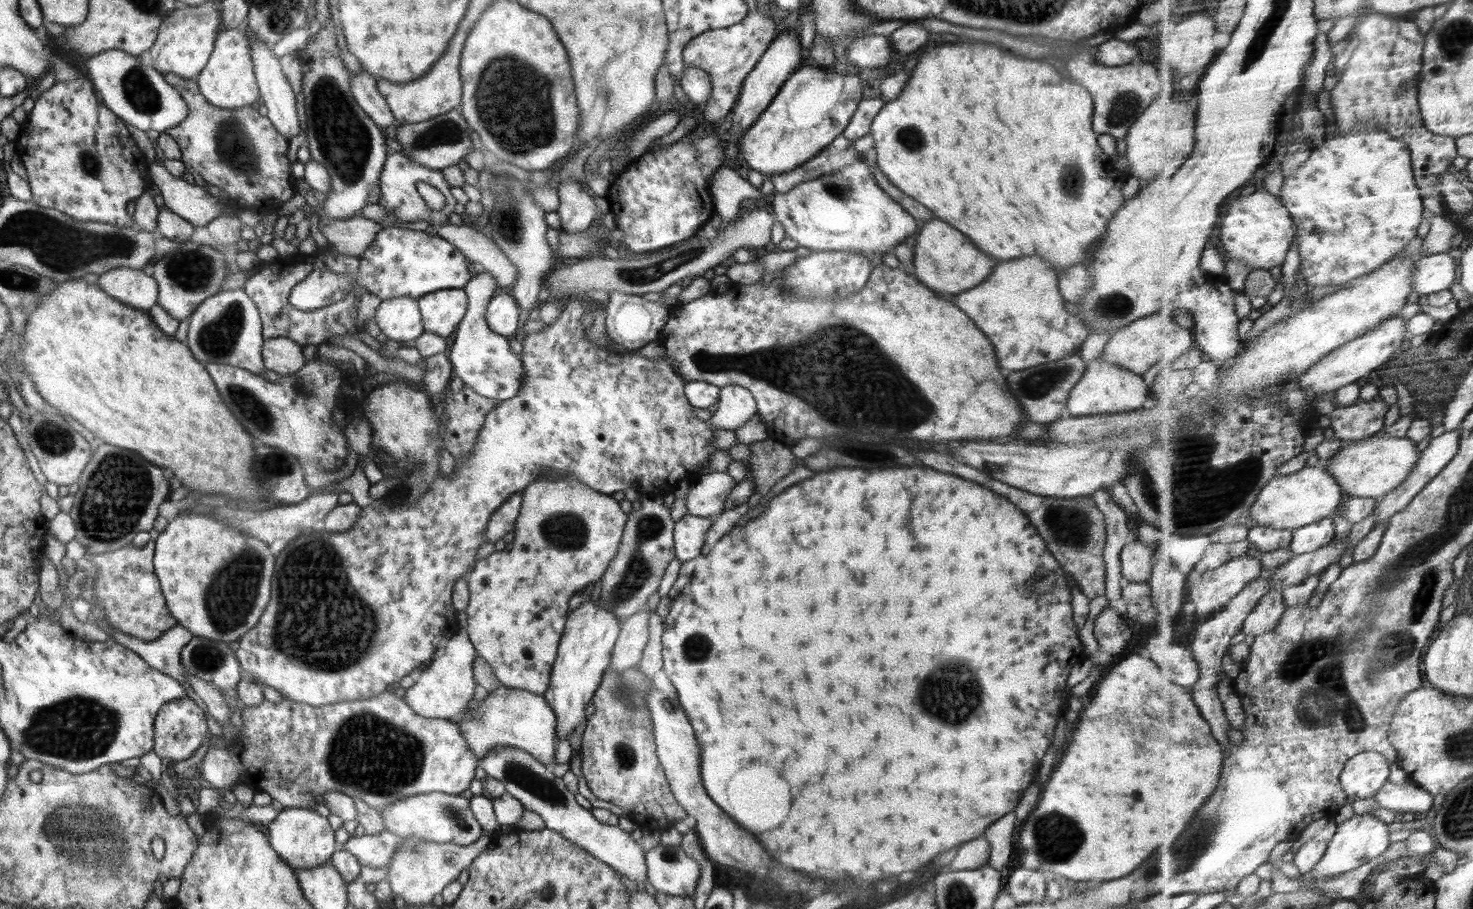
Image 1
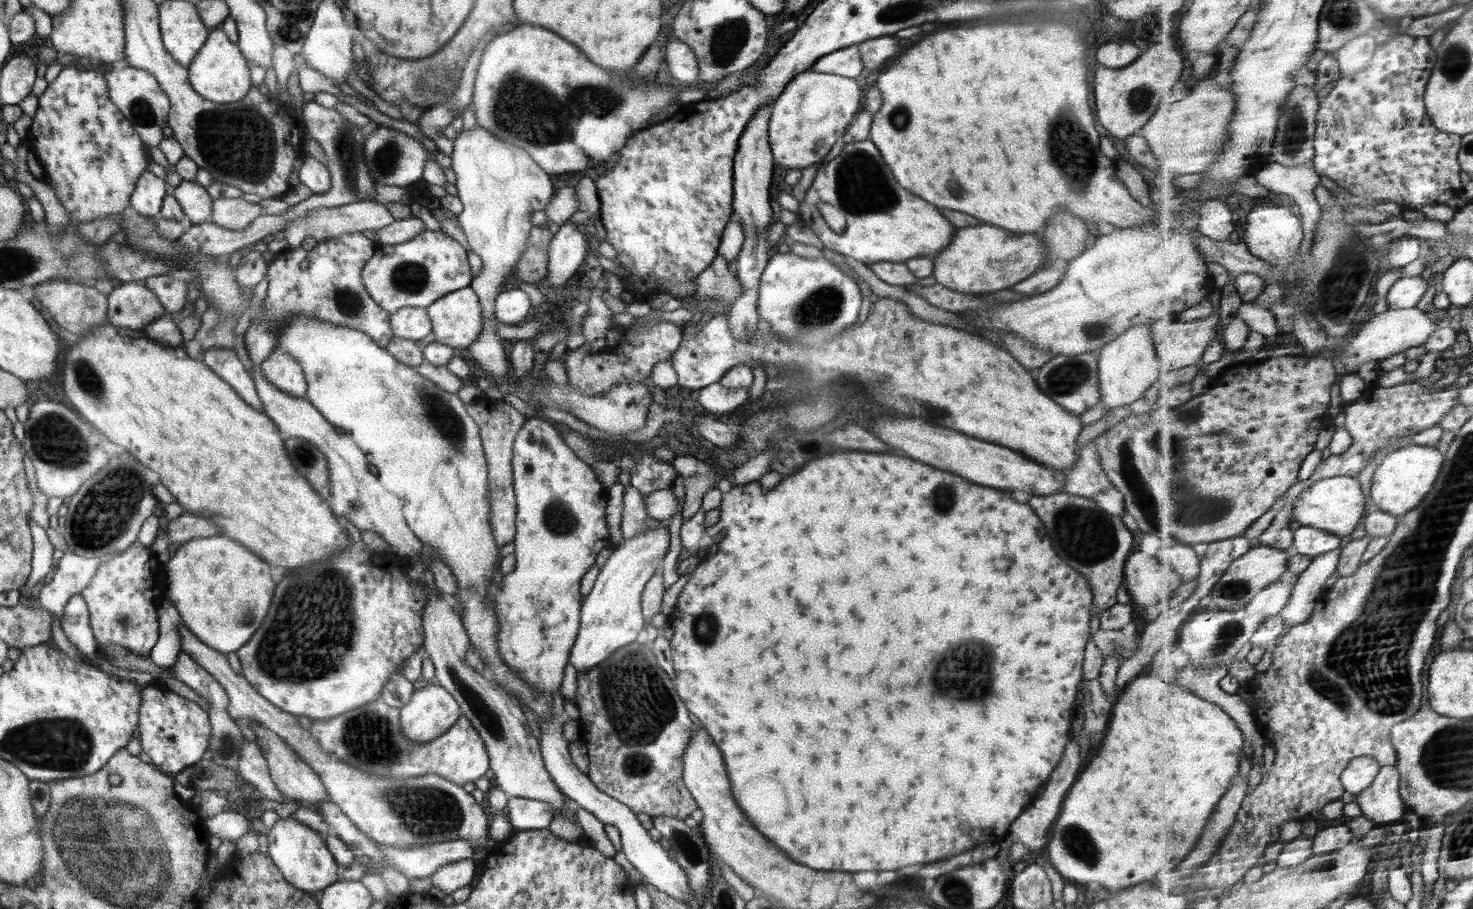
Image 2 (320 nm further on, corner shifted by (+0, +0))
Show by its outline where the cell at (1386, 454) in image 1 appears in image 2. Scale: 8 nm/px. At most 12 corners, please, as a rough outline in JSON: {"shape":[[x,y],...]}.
{"shape":[[1415,443],[1387,454],[1375,507],[1409,514],[1437,486],[1446,454]]}

